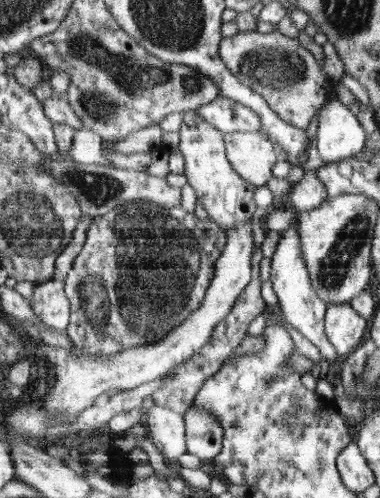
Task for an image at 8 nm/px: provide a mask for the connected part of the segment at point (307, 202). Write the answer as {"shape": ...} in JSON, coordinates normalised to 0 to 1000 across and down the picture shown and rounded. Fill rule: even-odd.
{"shape":[[[829,339],[797,343],[797,357],[768,373],[758,414],[779,428],[808,426],[832,418],[861,398],[855,378],[829,351]]]}

